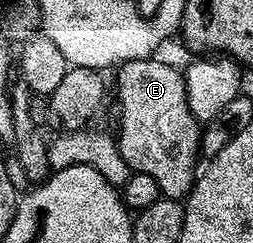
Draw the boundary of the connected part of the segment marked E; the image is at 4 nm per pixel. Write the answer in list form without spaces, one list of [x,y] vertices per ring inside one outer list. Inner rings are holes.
[[[158,59],[130,60],[117,69],[116,141],[131,172],[156,178],[156,186],[165,199],[182,202],[192,190],[200,168],[202,128],[186,104],[183,73]]]

